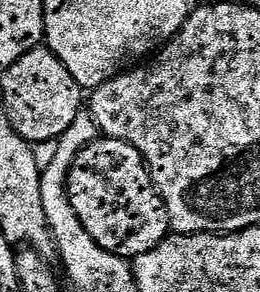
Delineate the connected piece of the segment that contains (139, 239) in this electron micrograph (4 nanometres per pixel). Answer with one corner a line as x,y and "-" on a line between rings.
99,137
84,147
77,155
73,167
69,171
68,195
70,205
74,207
78,220
90,236
112,254
125,260
135,260
137,255
154,249
169,234
168,216
158,202
158,192
150,185
148,168
144,156
135,151
129,143
117,139

